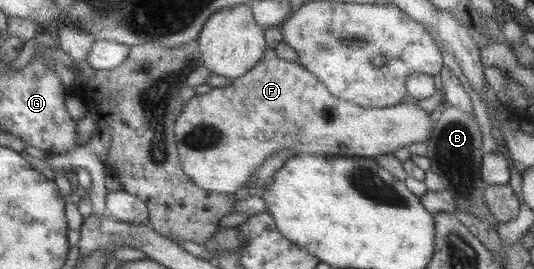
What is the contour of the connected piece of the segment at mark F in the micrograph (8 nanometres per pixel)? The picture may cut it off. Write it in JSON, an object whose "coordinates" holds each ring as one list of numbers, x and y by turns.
{"coordinates":[[266,48,261,60,227,87,215,87,204,94,195,94,185,102,174,123,175,146,184,174,203,191,233,194,248,181,252,171,267,156,279,150,291,150,291,156,348,155,374,158,393,154,399,148,425,143,434,122,430,112,417,105,399,102,389,107,365,108,337,99,327,91,315,75,309,74,297,62,284,61,275,56,273,48]]}

